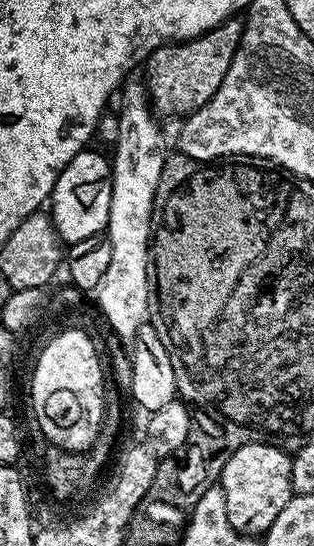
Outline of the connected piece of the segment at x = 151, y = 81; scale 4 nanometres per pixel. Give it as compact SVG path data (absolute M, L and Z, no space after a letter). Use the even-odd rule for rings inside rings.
M233 16L199 37L168 43L153 50L145 62L145 84L152 110L163 119L173 115L186 118L209 103L229 72L229 63L233 63L233 55L237 55L242 34L243 22Z

